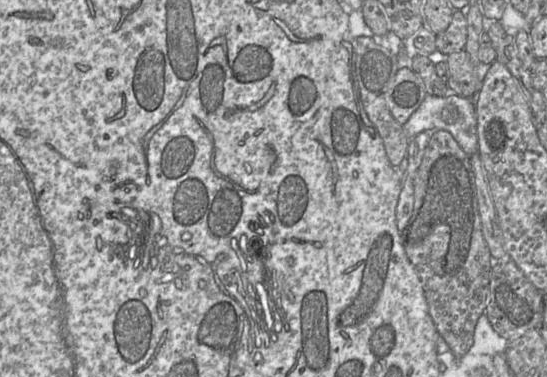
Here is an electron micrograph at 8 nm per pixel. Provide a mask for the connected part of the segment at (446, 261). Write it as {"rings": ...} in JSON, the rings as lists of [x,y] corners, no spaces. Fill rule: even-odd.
{"rings":[[[435,130],[414,176],[414,204],[402,242],[413,266],[437,333],[444,339],[454,357],[459,359],[471,348],[474,330],[484,313],[490,294],[490,272],[493,258],[484,239],[478,210],[477,191],[469,155],[446,130]]]}

